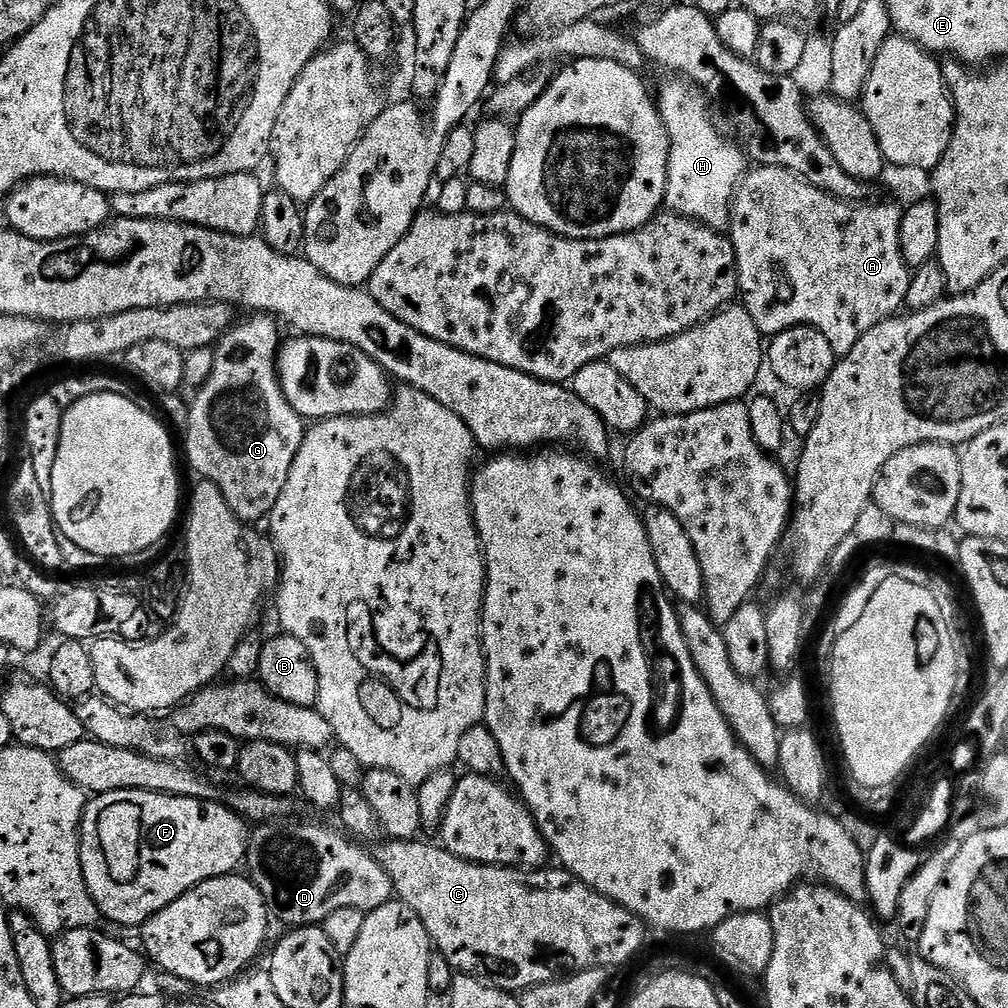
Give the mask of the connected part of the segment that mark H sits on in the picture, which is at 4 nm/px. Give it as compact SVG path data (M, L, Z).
M680 78L669 80L672 80L669 84L661 86L660 96L658 92L660 117L670 142L664 204L679 216L688 216L708 228L727 229L730 224L730 201L746 172L746 153L739 143L731 144L716 129L704 105L705 97L691 83Z

